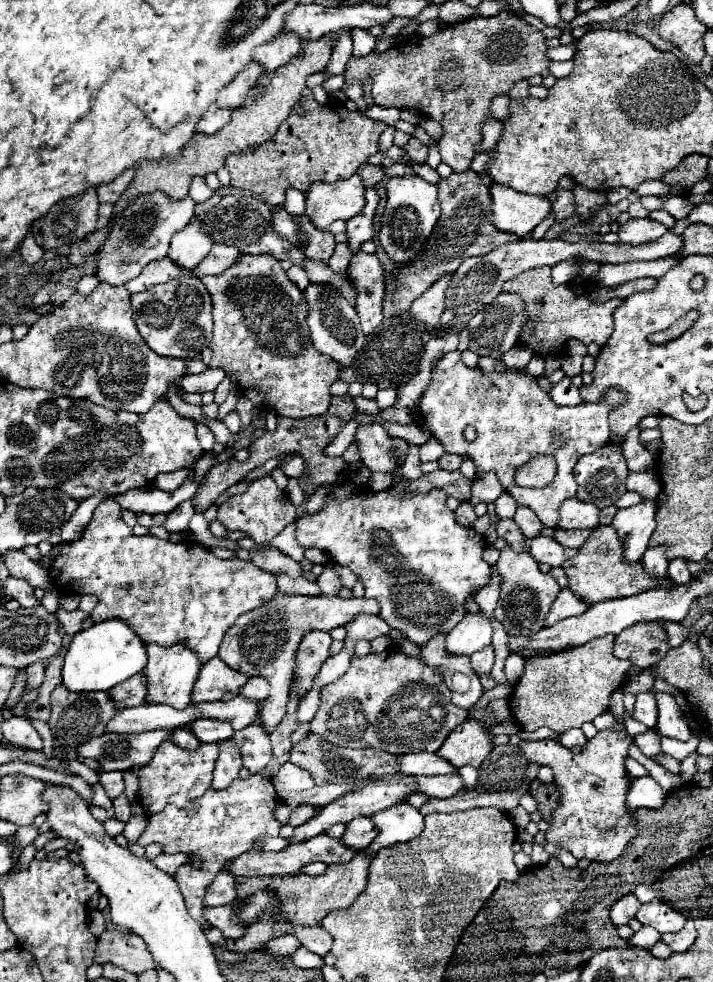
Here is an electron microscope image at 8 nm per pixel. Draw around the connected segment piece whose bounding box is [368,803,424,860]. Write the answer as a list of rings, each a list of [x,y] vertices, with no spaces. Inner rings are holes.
[[[408,803],[390,807],[386,811],[378,811],[370,819],[380,829],[380,835],[368,847],[368,855],[371,860],[386,845],[412,841],[424,831],[424,815],[420,815],[420,811]]]

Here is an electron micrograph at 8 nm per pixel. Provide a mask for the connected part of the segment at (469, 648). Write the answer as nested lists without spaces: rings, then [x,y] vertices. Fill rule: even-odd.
[[[468,613],[448,635],[446,653],[470,657],[492,641],[492,625],[484,613]]]

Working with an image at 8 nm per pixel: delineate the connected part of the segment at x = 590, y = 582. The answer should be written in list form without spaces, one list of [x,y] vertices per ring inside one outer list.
[[[600,525],[596,531],[590,535],[590,539],[582,545],[582,549],[568,561],[564,561],[562,569],[568,575],[568,587],[576,595],[580,595],[588,605],[594,605],[604,599],[618,599],[618,597],[632,597],[638,595],[646,589],[660,587],[660,585],[670,585],[670,579],[650,579],[642,563],[628,565],[624,563],[624,543],[618,537],[616,529],[612,525]]]

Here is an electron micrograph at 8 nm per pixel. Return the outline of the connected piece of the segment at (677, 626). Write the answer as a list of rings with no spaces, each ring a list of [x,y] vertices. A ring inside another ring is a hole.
[[[660,621],[660,625],[664,625],[664,629],[666,629],[666,633],[668,633],[668,643],[670,643],[672,647],[682,645],[682,643],[688,639],[688,635],[690,635],[690,627],[684,627],[682,623]]]

